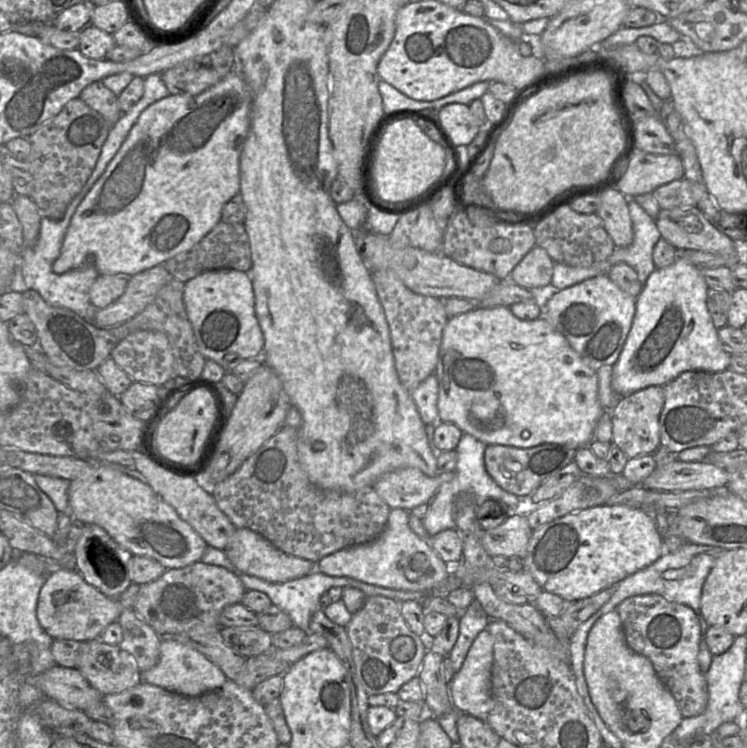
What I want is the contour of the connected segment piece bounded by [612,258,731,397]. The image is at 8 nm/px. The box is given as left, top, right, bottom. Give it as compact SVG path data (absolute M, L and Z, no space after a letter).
M681 258L650 274L636 298L631 329L613 365L612 388L619 396L648 386L664 386L686 371L729 369L731 354L721 344L707 308L708 288L701 270Z

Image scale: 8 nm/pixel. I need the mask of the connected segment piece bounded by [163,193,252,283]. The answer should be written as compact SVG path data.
M240 193L233 196L222 208L221 221L190 250L181 252L163 265L172 277L183 283L202 272L215 269L236 269L250 273L252 266L251 248L244 228L246 206Z

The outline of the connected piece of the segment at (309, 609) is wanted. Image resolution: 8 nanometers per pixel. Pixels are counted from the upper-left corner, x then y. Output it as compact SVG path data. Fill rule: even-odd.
M207 546L200 562L206 564L212 564L216 566L221 566L234 573L243 583L246 590L258 590L264 592L271 600L272 604L279 607L281 610L286 612L291 618L293 625L298 627L307 633L311 633L309 631L309 623L311 616L318 610L321 609L321 605L319 599L322 594L327 593L327 591L333 586L337 587L350 587L361 590L367 597L369 596L384 596L387 598L391 598L398 603L402 603L407 600L414 600L420 603L427 596L436 596L446 598L450 591L457 589L462 586L461 580L450 570L447 578L443 583L433 588L429 592L413 592L407 590L399 590L399 589L390 589L384 588L381 586L365 583L350 577L338 577L338 576L329 576L318 570L314 570L308 575L289 580L286 582L274 583L268 582L256 576L248 575L243 573L239 569L237 569L231 561L227 558L223 550L214 548L212 546Z

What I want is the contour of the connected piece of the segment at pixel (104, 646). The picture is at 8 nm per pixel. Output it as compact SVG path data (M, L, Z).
M99 638L82 642L76 669L102 695L121 693L141 682L135 657Z

